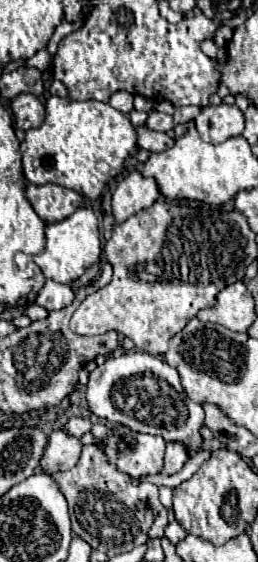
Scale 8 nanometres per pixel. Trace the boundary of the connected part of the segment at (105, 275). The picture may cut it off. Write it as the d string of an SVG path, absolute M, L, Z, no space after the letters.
M105 262L101 270L103 271L99 275L99 277L96 279L96 281L93 284L91 284L91 286L94 287L95 290L106 286L112 279L113 269L110 263Z

